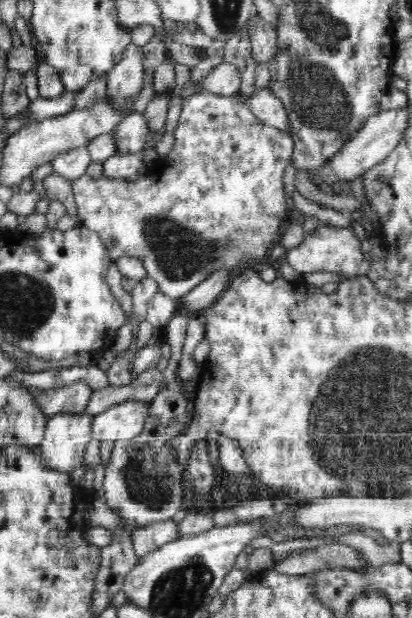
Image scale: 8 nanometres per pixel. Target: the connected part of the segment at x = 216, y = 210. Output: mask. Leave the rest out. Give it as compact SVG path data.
M198 92L188 96L182 104L182 110L178 125L174 129L174 145L172 150L165 156L164 163L158 163L161 168L160 177L150 177L145 174L137 180L112 179L106 176L91 178L88 174L82 177L71 179L70 185L75 197L75 204L78 208L78 218L81 225L95 231L102 240L104 247L108 250L108 255L113 261L118 258L128 256L137 257L142 260L146 269L147 277L157 282L159 291L165 293L168 297L179 299L189 294L197 285L206 282L206 279L212 278L219 270L230 270L236 268L236 271L243 271L246 263L262 261L279 240L283 228L286 227L288 213L286 212L286 195L284 194L284 169L291 160L294 153L294 141L292 137L282 134L280 130L261 123L256 115L250 111L250 96L240 98L240 96L219 96L208 92Z

